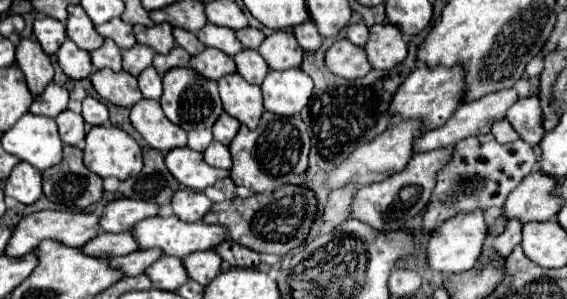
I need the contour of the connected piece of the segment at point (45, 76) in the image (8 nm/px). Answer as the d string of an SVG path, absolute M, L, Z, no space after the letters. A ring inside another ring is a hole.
M20 39L16 47L16 65L22 69L32 95L40 95L54 77L50 57L42 51L36 39Z

